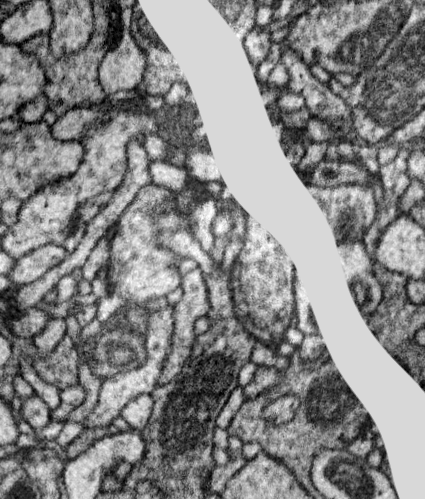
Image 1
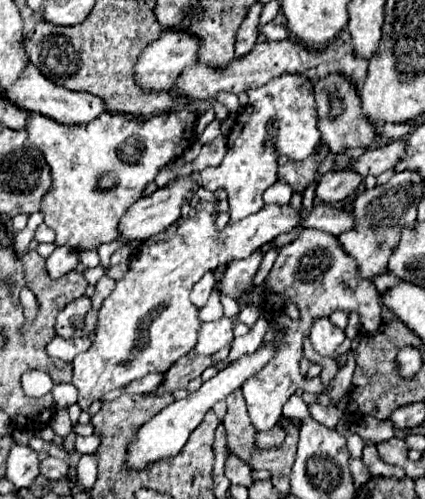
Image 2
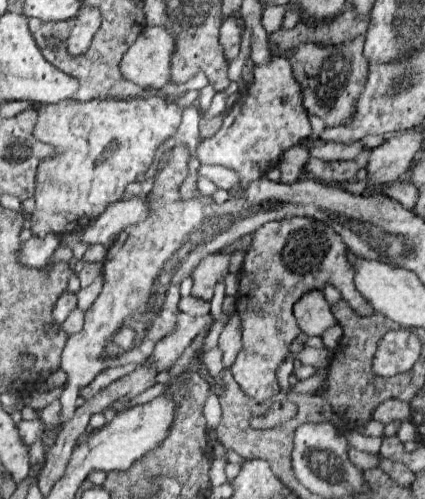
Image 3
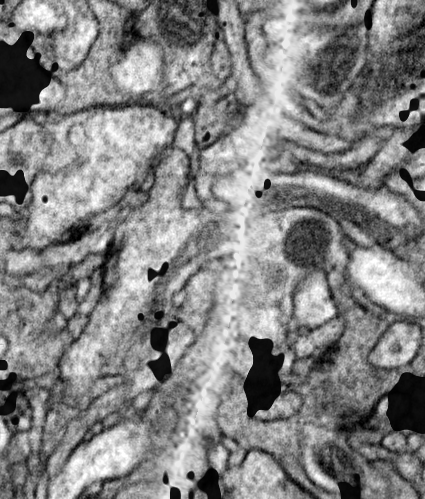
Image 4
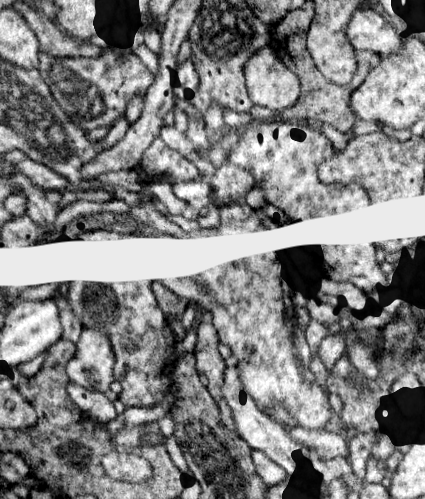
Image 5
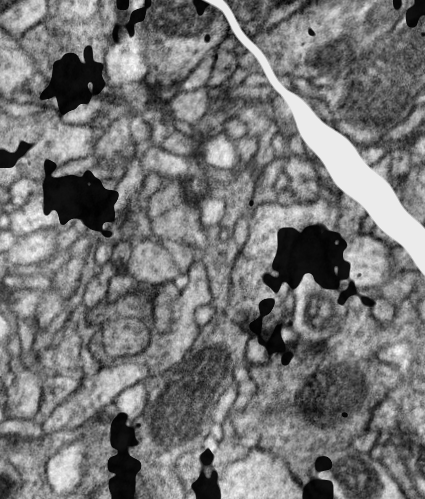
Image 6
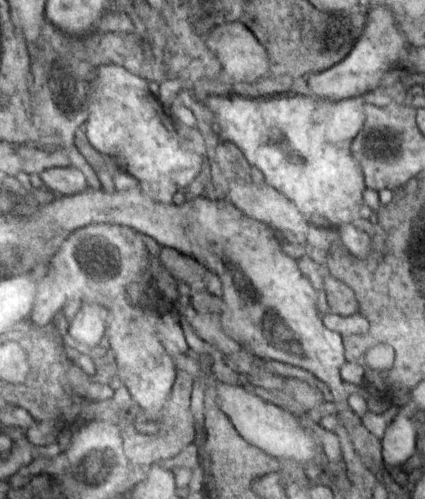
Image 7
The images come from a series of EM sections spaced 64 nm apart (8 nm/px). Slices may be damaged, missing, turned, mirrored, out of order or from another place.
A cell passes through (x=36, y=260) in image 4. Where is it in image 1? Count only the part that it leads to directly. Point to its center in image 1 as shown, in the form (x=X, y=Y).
(x=2, y=263)

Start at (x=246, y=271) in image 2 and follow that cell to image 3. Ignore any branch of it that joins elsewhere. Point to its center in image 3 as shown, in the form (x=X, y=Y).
(x=213, y=269)

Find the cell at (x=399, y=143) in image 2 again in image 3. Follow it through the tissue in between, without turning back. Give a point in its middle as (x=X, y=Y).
(x=323, y=151)

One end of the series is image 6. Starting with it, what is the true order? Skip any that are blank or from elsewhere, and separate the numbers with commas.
6, 1, 5, 4, 3, 7, 2

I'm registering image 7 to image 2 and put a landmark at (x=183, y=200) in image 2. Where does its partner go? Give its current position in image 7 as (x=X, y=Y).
(x=221, y=185)

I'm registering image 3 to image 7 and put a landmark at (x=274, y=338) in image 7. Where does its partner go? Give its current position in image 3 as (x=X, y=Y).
(x=132, y=339)

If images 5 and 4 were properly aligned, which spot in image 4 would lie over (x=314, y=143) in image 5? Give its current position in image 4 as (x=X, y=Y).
(x=86, y=129)

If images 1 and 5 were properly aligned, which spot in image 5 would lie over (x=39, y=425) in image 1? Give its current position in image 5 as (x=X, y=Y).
(x=374, y=481)

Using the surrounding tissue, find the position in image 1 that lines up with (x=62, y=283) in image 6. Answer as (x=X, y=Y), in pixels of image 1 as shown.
(x=54, y=304)

